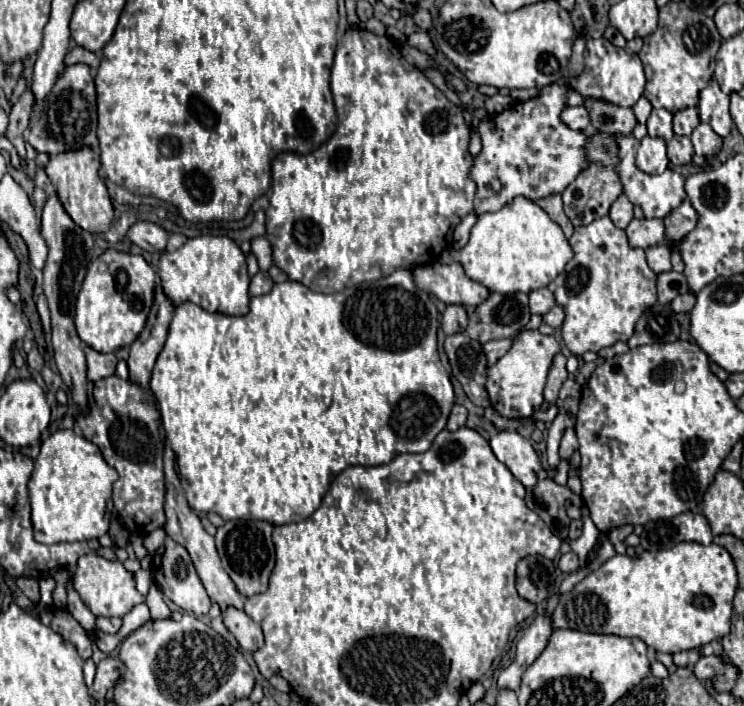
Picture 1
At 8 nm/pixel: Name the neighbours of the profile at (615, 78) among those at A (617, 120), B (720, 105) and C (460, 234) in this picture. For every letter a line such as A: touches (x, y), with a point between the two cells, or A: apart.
A: touches (608, 101)
B: apart
C: apart

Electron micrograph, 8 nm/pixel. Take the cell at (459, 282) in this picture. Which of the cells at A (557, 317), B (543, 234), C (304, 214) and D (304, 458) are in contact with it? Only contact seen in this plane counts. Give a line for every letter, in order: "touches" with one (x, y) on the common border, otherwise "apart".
A: apart
B: touches (470, 277)
C: touches (425, 263)
D: touches (418, 285)

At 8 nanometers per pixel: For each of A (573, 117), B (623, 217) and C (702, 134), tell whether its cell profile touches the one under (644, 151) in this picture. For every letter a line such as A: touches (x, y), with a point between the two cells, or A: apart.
A: apart
B: apart
C: apart

